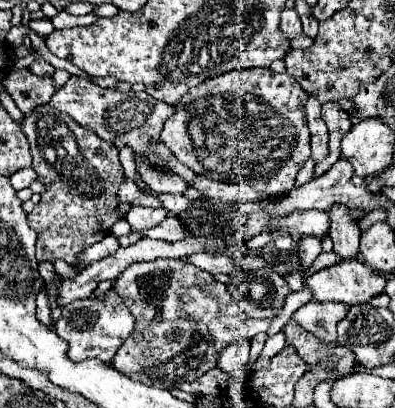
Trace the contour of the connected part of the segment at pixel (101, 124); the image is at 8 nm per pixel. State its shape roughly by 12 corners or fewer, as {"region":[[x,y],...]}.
{"region":[[71,75],[49,103],[115,147],[149,149],[171,105]]}

